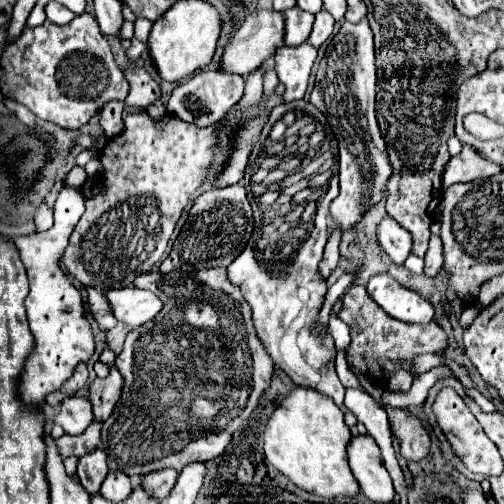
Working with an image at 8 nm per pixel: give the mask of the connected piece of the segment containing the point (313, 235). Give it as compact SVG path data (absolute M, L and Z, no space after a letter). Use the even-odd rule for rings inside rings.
M334 167L333 173L328 182L328 192L320 198L312 218L276 218L276 212L268 212L274 206L259 206L254 201L257 195L249 190L248 197L255 219L254 232L242 254L228 266L228 278L242 290L244 298L252 306L256 334L264 344L264 350L272 356L274 364L282 368L294 384L304 384L330 396L342 410L346 425L351 427L358 420L342 404L344 386L334 372L334 338L330 336L328 328L326 336L316 334L320 328L318 314L328 290L326 280L320 278L318 264L328 240L328 206L339 194L338 169ZM292 224L298 224L298 228L292 230Z

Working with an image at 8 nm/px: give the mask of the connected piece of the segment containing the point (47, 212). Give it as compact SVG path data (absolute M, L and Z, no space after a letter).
M46 200L38 206L34 222L36 222L36 230L48 230L54 224L54 210L46 204Z

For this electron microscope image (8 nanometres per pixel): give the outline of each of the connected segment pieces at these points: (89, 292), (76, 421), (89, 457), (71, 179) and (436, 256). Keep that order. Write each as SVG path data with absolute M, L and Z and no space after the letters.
M84 288L86 290L86 304L88 304L88 312L92 316L92 320L96 322L96 326L100 330L110 330L116 324L116 318L110 312L110 306L106 302L106 298L102 296L100 290L94 288Z
M68 396L68 400L62 400L54 424L60 424L64 434L82 434L92 424L92 406L88 398Z
M94 448L92 452L80 458L78 480L88 494L96 494L100 490L100 484L104 482L106 474L108 474L108 466L106 466L106 456L102 448Z
M75 166L64 179L64 185L71 187L72 184L75 184L75 188L80 187L85 183L87 177L84 167Z
M432 236L428 252L424 256L424 274L434 278L440 270L442 270L442 242L438 236Z

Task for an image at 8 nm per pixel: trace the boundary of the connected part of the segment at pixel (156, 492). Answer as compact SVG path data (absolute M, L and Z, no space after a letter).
M166 468L164 472L150 472L148 476L142 478L142 482L144 482L146 490L152 492L152 496L163 500L172 492L172 488L176 484L176 476L178 476L176 470Z

